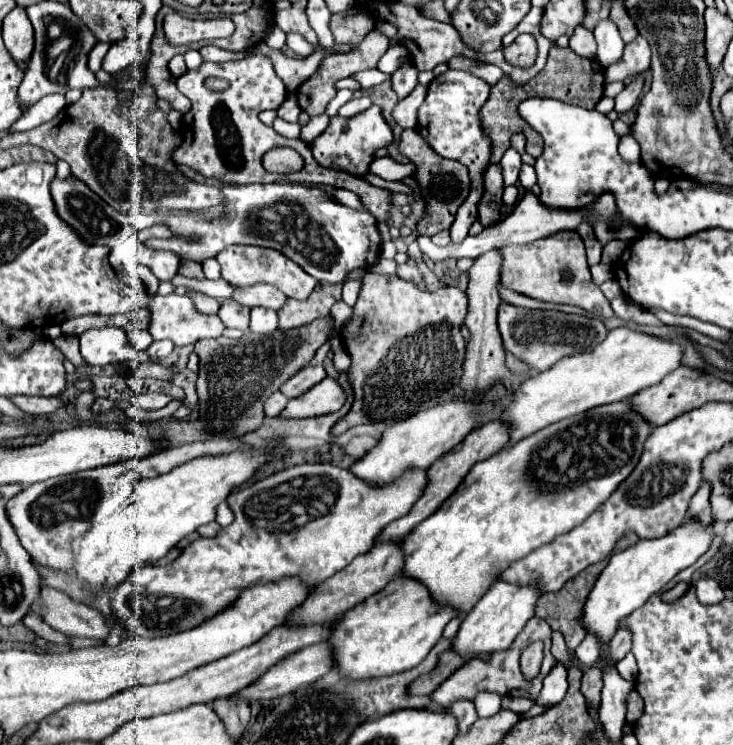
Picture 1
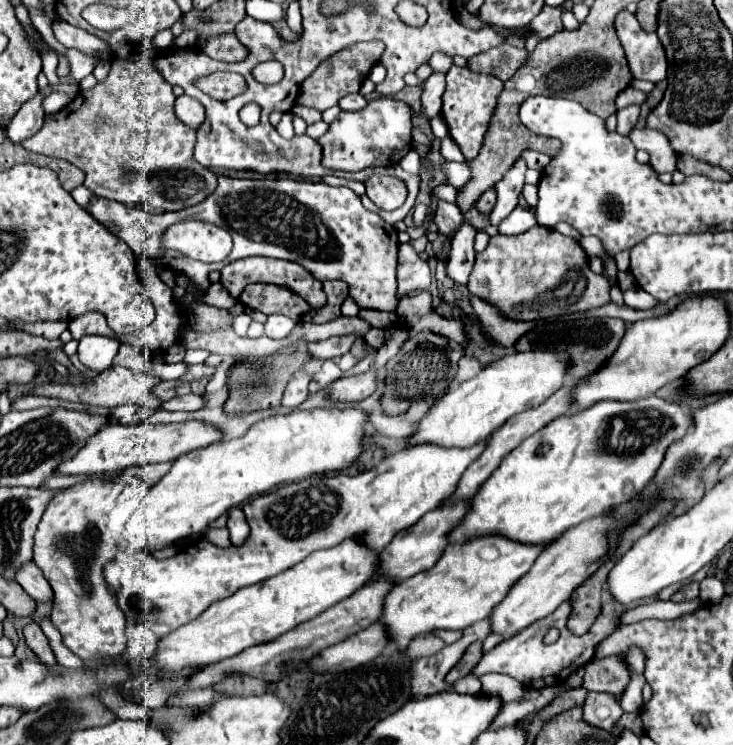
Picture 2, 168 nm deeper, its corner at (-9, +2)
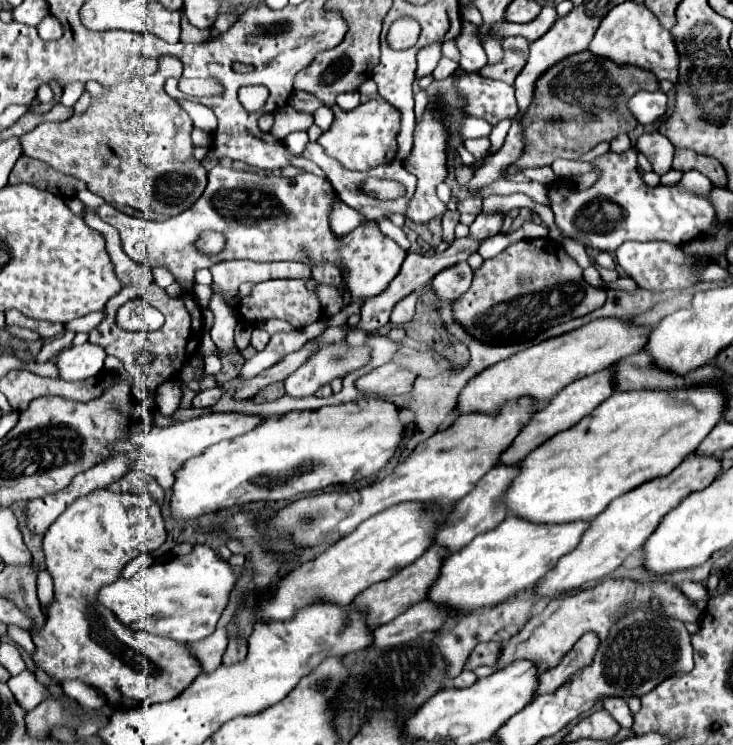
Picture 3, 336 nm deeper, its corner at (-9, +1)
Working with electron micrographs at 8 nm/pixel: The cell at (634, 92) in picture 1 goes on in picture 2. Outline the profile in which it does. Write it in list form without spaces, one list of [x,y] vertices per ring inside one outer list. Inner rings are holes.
[[[630,105],[630,107],[624,107],[616,113],[618,117],[618,125],[616,125],[616,133],[628,137],[628,133],[634,129],[636,121],[638,121],[638,115],[640,115],[640,107],[638,105]]]

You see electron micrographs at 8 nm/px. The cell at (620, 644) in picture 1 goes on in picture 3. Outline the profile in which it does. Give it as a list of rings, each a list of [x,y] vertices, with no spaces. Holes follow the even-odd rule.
[[[606,696],[606,698],[602,698],[602,706],[620,722],[620,726],[624,726],[624,728],[632,726],[632,714],[630,714],[630,708],[624,698]]]

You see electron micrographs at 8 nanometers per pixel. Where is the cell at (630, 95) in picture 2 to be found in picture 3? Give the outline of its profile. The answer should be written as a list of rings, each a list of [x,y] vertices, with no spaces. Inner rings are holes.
[[[636,92],[628,100],[628,108],[640,124],[650,124],[666,112],[666,94],[664,92]]]

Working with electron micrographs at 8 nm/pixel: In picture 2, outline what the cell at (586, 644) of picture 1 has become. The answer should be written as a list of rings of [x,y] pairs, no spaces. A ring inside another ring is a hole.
[[[700,599],[694,601],[684,601],[684,603],[674,603],[674,601],[654,601],[650,605],[642,605],[636,609],[630,609],[620,615],[620,625],[624,623],[634,623],[634,621],[644,621],[644,619],[676,619],[688,613],[694,613],[694,609],[702,607]]]

